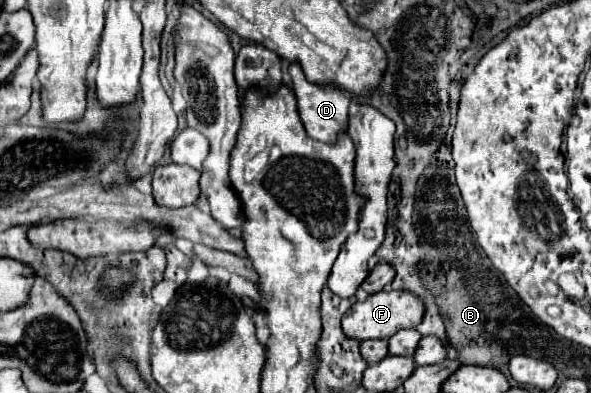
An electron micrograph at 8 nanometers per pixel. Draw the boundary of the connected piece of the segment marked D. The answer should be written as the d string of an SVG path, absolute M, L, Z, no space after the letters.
M290 64L288 72L290 72L292 82L294 82L294 94L296 94L296 100L298 100L298 112L300 112L300 118L302 118L304 126L306 126L308 136L314 138L314 140L326 142L326 144L336 144L338 136L346 132L346 124L350 120L350 114L348 114L350 100L348 100L348 96L344 92L336 90L336 88L322 88L322 86L310 84L298 64Z

